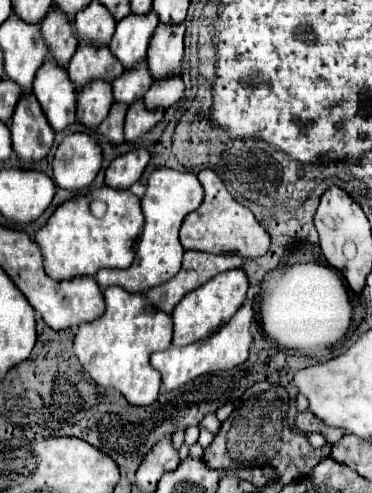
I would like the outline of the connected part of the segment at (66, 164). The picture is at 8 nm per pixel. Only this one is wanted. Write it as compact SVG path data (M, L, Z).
M70 133L62 139L54 155L54 181L68 191L90 187L102 167L102 149L96 137Z

